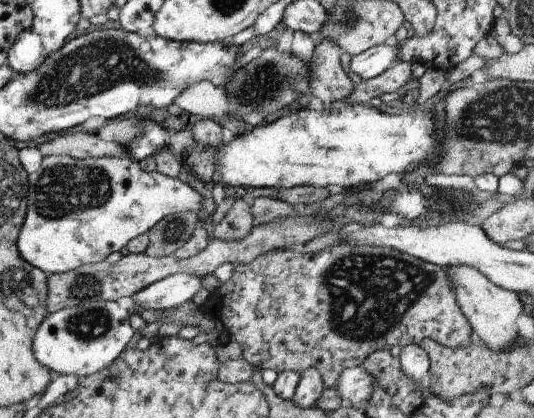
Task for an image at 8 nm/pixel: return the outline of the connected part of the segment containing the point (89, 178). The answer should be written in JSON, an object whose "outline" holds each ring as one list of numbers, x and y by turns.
{"outline":[[48,156,40,168,29,175,28,183,29,208,16,247,23,260,45,274,66,273,80,266,104,262,110,254,121,251,128,242,150,231,162,218,180,212,198,213,204,201,202,194,189,184,156,170,144,172,129,156,84,159]]}

